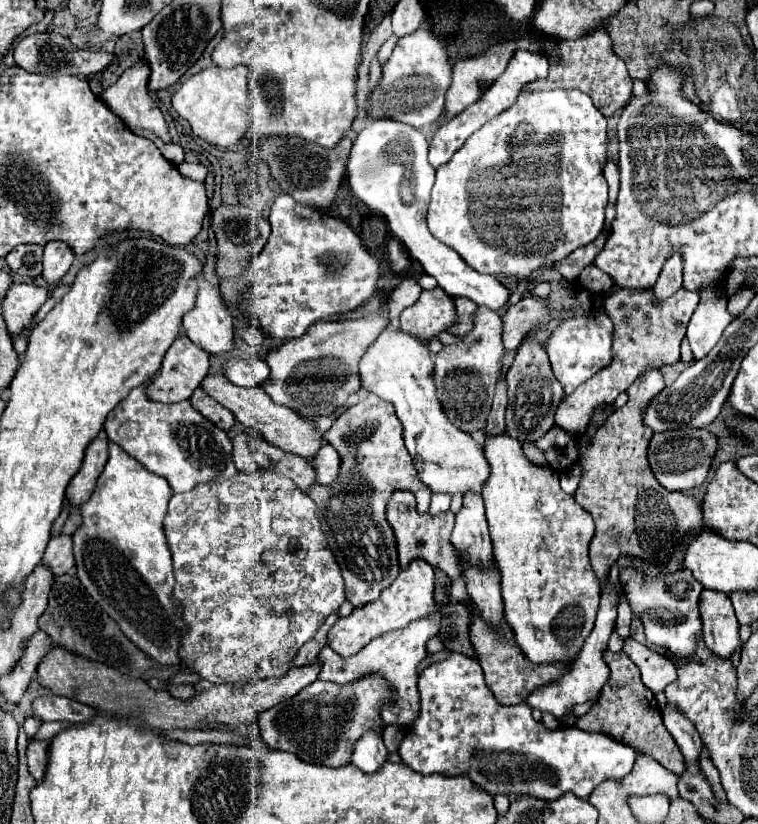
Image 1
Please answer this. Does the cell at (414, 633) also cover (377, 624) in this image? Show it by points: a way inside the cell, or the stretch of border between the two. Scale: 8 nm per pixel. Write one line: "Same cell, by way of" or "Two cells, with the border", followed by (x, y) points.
Two cells, with the border (328, 645), (342, 657), (351, 657), (358, 654), (371, 640), (387, 632), (406, 628), (417, 620), (430, 618), (439, 610)

